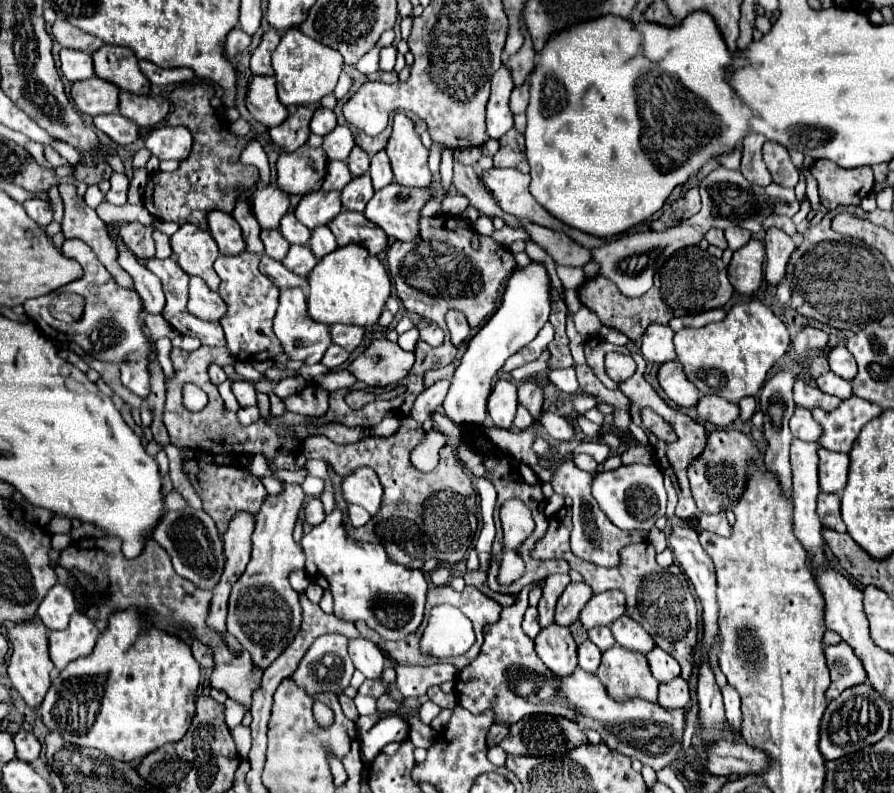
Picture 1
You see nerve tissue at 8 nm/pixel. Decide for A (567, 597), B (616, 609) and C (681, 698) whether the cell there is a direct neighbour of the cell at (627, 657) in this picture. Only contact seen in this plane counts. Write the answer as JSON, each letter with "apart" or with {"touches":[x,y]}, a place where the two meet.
{"A":"apart","B":"apart","C":{"touches":[658,691]}}

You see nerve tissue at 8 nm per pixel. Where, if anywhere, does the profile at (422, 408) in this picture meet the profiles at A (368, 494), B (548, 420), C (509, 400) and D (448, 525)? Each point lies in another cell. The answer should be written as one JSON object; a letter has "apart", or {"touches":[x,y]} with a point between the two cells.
{"A":"apart","B":"apart","C":"apart","D":{"touches":[415,419]}}

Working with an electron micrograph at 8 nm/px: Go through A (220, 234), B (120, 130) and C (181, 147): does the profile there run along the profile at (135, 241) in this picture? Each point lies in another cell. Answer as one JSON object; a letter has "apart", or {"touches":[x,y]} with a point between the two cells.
{"A":"apart","B":"apart","C":"apart"}

